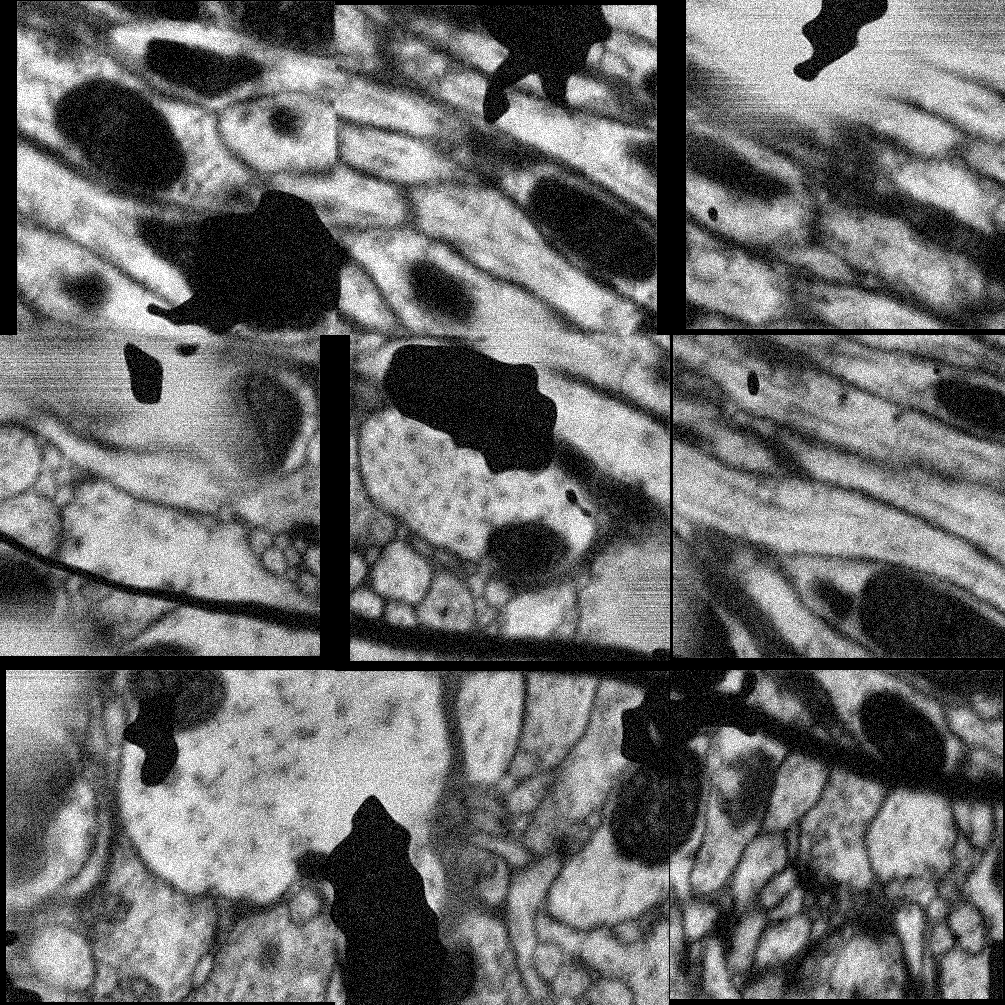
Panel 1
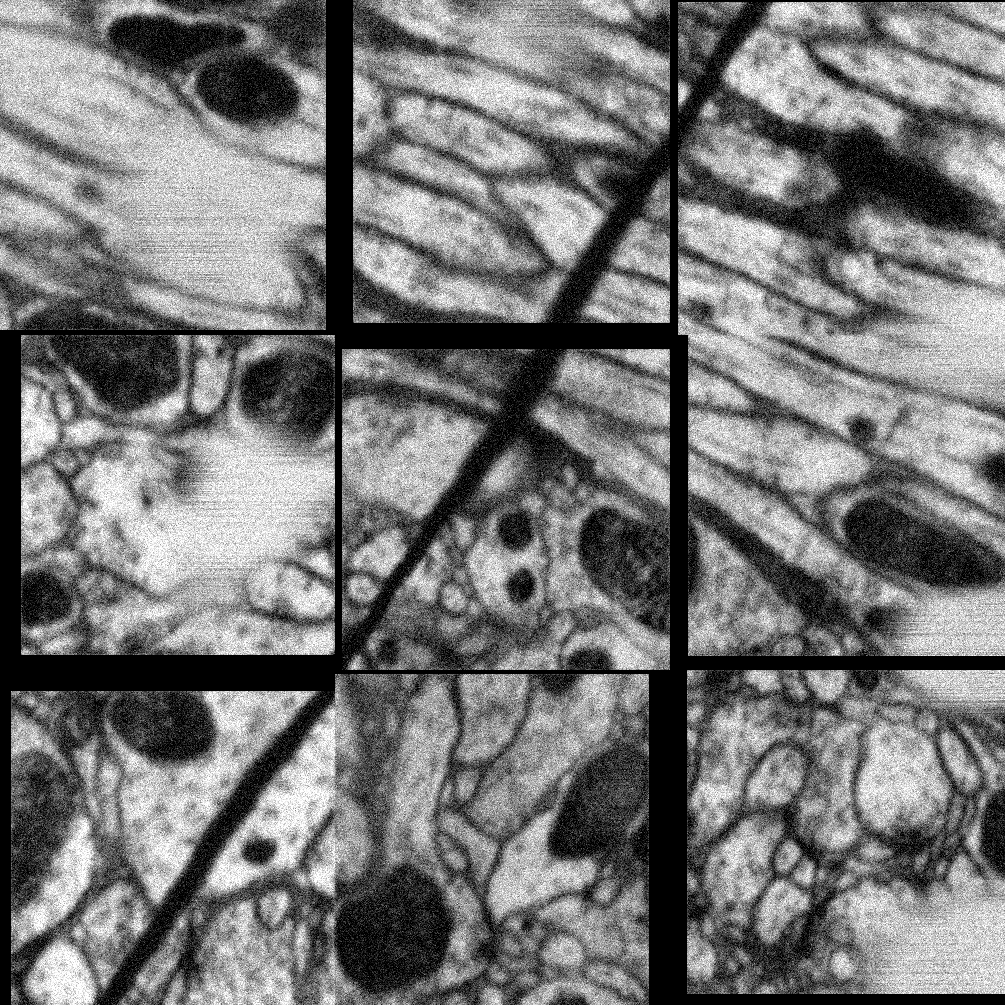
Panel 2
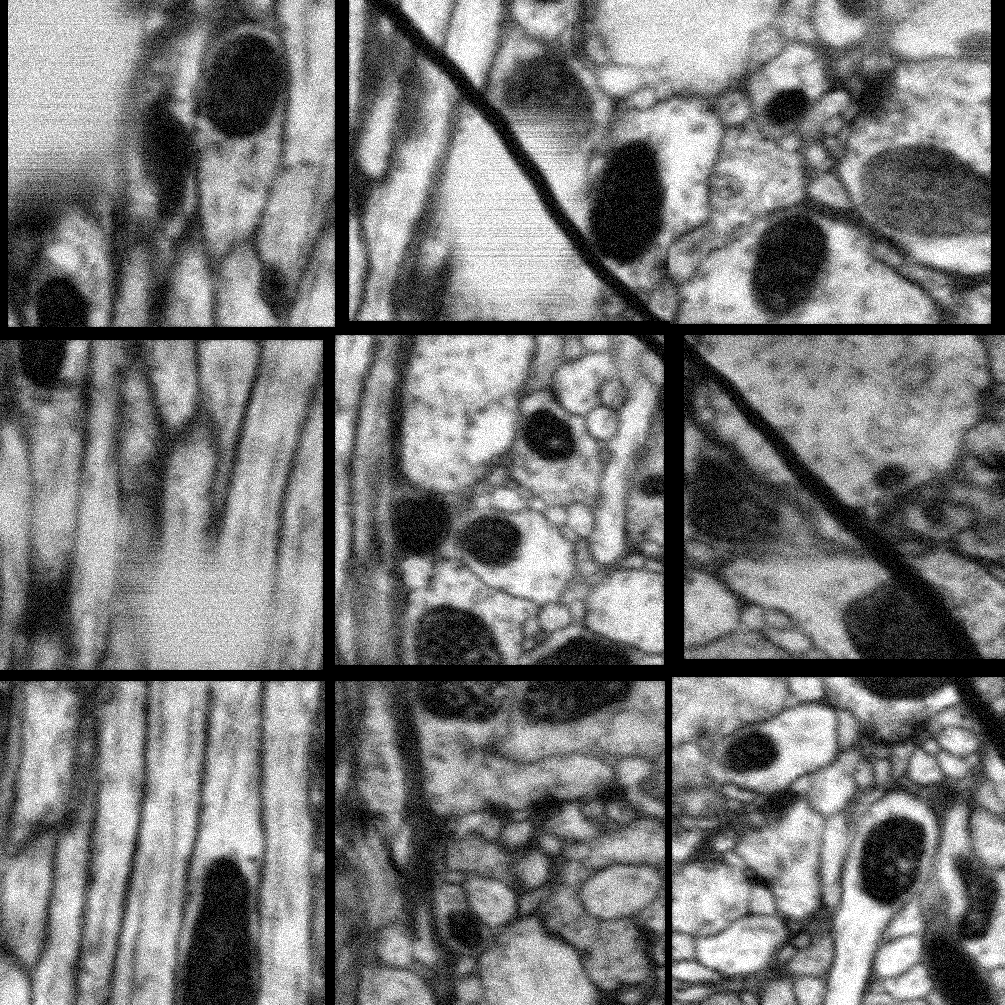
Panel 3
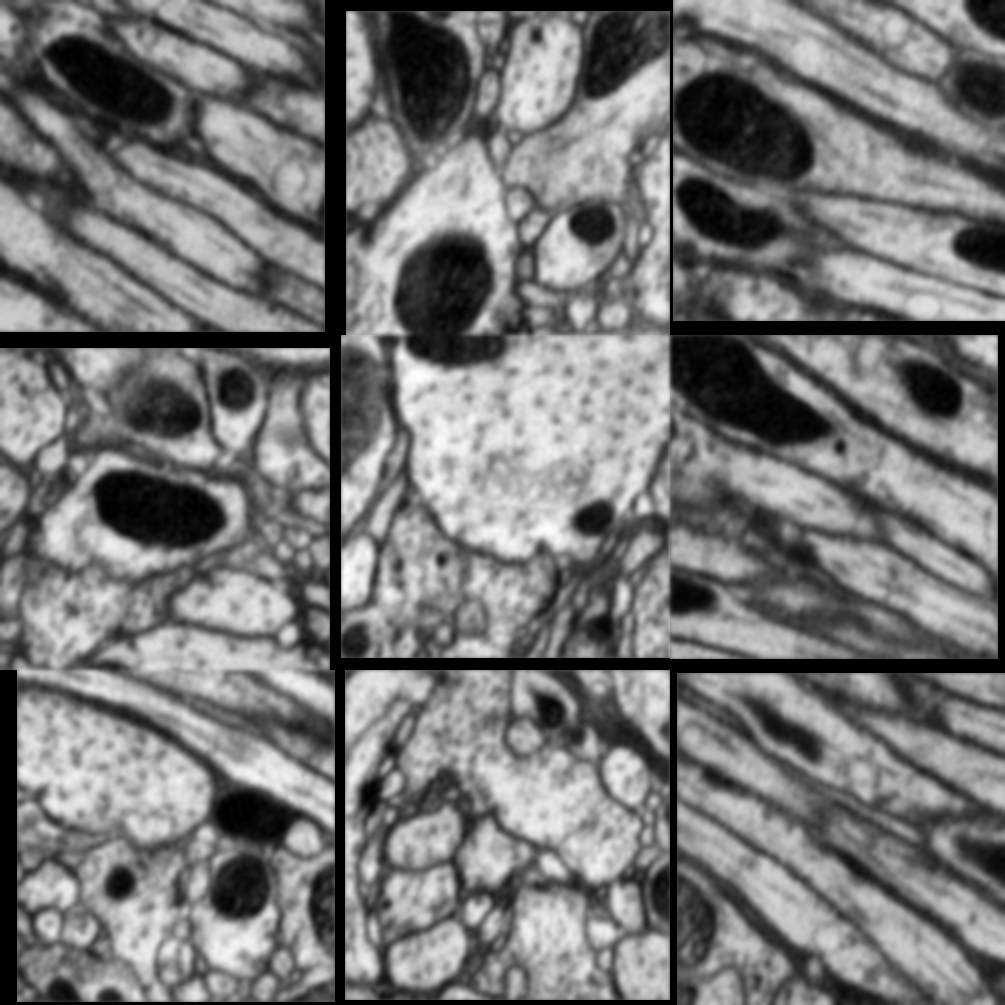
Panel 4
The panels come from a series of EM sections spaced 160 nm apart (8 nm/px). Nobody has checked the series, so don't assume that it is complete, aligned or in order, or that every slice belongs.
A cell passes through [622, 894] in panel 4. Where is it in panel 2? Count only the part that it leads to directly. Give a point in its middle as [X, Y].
[964, 882]

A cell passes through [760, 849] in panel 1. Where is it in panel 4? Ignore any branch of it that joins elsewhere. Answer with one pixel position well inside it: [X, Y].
[409, 902]

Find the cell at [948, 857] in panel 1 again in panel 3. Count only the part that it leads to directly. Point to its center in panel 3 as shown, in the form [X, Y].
[537, 984]

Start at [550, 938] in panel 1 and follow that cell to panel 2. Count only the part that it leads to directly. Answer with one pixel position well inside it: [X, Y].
[620, 933]

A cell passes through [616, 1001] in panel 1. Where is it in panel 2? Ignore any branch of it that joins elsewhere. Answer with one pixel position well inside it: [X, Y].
[561, 953]

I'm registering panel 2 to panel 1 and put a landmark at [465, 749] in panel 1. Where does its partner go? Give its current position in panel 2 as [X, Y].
[409, 735]

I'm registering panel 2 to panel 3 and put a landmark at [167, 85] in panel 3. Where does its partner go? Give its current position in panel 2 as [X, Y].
[288, 24]

